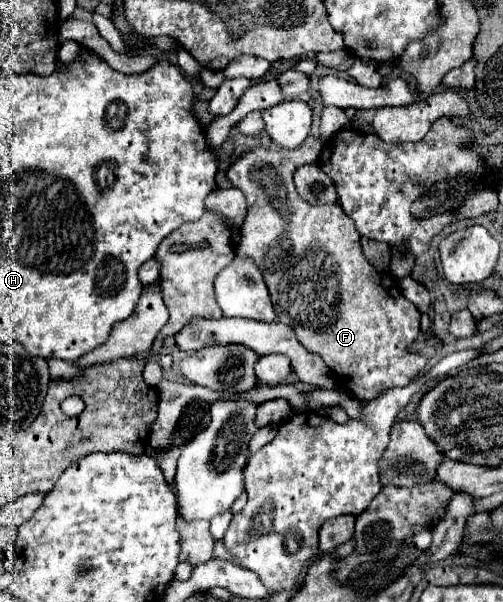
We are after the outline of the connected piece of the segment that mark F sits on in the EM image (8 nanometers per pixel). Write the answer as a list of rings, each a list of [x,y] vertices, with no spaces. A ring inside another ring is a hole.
[[[311,135],[291,151],[253,149],[247,155],[241,155],[241,161],[229,169],[227,177],[245,193],[249,205],[237,253],[253,259],[261,269],[277,319],[295,331],[299,343],[307,351],[323,357],[345,391],[353,393],[359,401],[371,401],[375,395],[381,395],[381,391],[405,387],[425,369],[427,357],[407,351],[407,345],[411,345],[421,331],[421,313],[401,295],[393,277],[387,275],[387,287],[383,285],[381,273],[375,271],[361,251],[361,235],[357,233],[353,219],[347,217],[339,203],[311,205],[299,199],[293,173],[303,163],[317,163],[321,147],[323,141]]]

